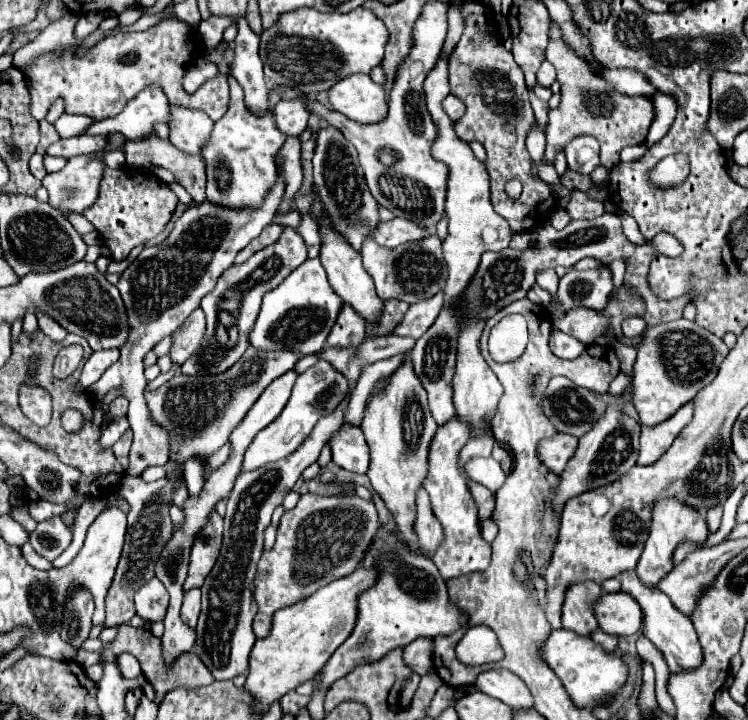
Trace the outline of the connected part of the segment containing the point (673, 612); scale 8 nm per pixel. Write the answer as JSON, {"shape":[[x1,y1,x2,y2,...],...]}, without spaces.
{"shape":[[628,570,628,572,620,574,620,584,622,584,622,592,636,598,636,602,640,604,642,632,664,654,668,668,672,672,676,672,676,670,700,666,702,648,700,648,700,642,698,642,698,636,696,636,696,630,694,630,690,618,686,614,680,614,680,610,676,610,676,606,672,606,672,602,668,602,668,596,660,588,644,586,644,582,640,582,636,570]]}

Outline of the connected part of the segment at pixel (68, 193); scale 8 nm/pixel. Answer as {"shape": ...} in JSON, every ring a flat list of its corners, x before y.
{"shape":[[108,134,106,136,106,146,94,154,86,154,86,156,74,156,66,162,66,166,60,172,48,174,42,184,50,194,50,204,54,208,58,208,62,214,66,212,84,212,86,208,90,208,96,202,96,192,98,192,98,184,102,180,102,174,106,170,106,164,102,162,102,154,104,152,112,152,112,150,122,150,126,144,126,138,122,134]]}

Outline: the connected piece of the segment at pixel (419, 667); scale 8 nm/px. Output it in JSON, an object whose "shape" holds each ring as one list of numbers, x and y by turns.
{"shape":[[418,638,404,648,404,662,416,670,416,674,424,676,426,670,432,666,432,646,434,640]]}

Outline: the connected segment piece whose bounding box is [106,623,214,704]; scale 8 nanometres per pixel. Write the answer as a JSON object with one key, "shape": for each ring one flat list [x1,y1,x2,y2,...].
{"shape":[[129,623,119,626,116,640,114,640,110,646,106,646,106,648,108,648,110,654,128,652,128,654,132,654,132,656,138,658,146,680,148,680,148,682,154,686,154,690,156,690,156,700,154,700,156,704,160,704,160,702,164,700,164,694,166,694,170,688,174,688,174,686,186,686,192,689,214,682,212,672,204,666,204,662,200,662,200,658,196,658,194,652,184,652,184,654,180,654,178,658,174,658,172,664,164,664,164,658,162,658,162,640,155,637,150,630,135,628]]}

